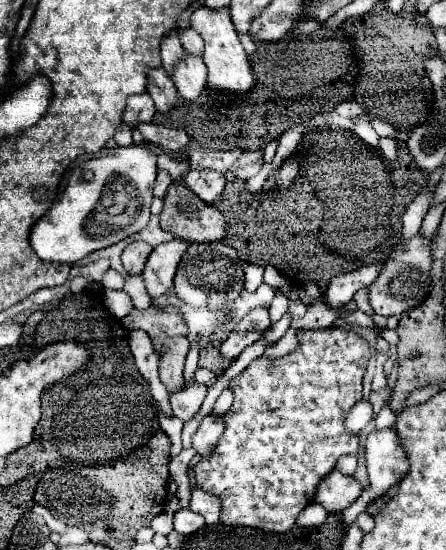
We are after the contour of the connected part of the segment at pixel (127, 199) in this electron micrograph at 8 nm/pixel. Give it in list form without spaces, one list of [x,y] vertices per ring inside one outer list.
[[[142,145],[114,147],[102,151],[102,155],[78,157],[64,173],[52,209],[30,229],[30,247],[44,261],[72,265],[92,251],[138,233],[150,219],[156,171],[156,155]]]

